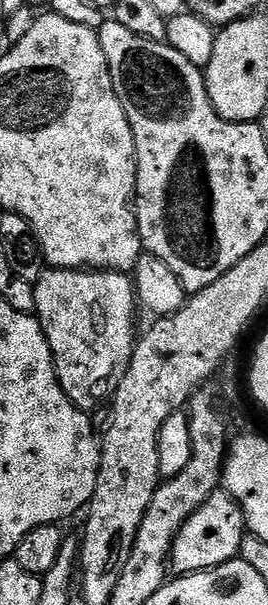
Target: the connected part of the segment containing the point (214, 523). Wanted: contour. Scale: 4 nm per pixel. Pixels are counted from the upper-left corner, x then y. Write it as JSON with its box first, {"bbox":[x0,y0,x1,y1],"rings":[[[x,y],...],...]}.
{"bbox":[169,489,246,571],"rings":[[[218,489],[198,511],[187,517],[175,537],[169,558],[173,561],[193,559],[193,571],[210,571],[212,567],[218,567],[240,556],[243,537],[246,534],[245,515],[241,512],[241,504],[230,497],[228,491]]]}

